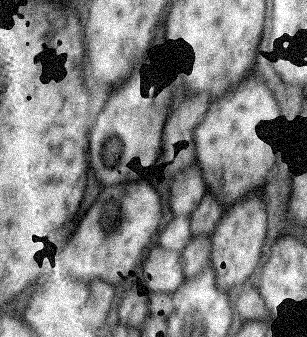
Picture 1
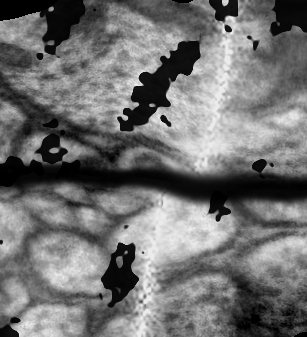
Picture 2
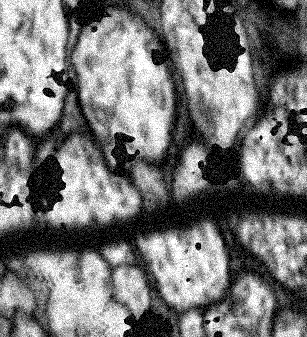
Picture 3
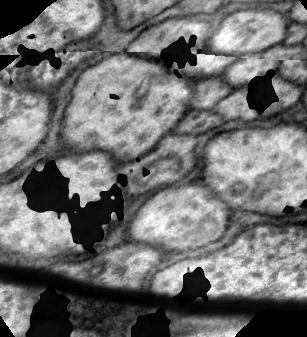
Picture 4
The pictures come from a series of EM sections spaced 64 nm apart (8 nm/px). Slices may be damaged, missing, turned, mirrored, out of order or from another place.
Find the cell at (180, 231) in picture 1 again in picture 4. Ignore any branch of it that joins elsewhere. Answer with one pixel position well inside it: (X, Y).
(238, 103)

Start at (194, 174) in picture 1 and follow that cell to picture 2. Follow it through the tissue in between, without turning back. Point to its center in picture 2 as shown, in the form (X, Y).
(115, 204)

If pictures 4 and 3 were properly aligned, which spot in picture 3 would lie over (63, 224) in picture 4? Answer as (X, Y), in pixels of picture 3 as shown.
(143, 90)

